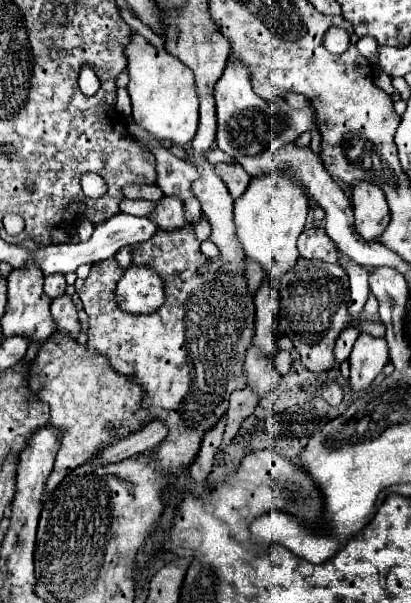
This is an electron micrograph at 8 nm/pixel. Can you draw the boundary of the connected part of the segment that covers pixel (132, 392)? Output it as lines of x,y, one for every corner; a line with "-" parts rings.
56,331
48,337
48,341
44,341
30,373
30,389
50,405
50,423
62,431
54,471
46,483
48,493
56,489
68,471
84,465
102,443
126,437
132,431
142,429
152,419
150,411
142,407
142,399
146,395
144,387
140,387
132,377
114,371
106,355
88,349
86,345
78,345
66,331

